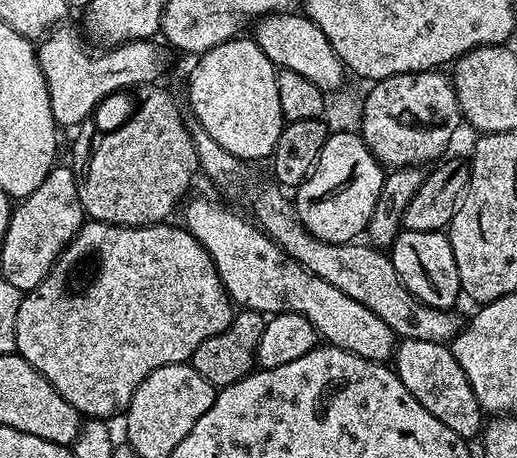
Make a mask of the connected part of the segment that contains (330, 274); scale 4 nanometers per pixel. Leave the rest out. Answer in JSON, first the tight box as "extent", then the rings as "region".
{"extent":[252,186,462,343],"region":[[[271,186],[260,191],[252,202],[253,217],[265,232],[293,261],[302,265],[316,277],[330,282],[342,293],[367,306],[386,322],[399,339],[447,343],[455,339],[462,322],[452,310],[428,307],[406,290],[405,284],[393,268],[391,257],[381,249],[361,242],[332,244],[314,238],[302,227],[297,218],[295,205],[281,189]]]}

